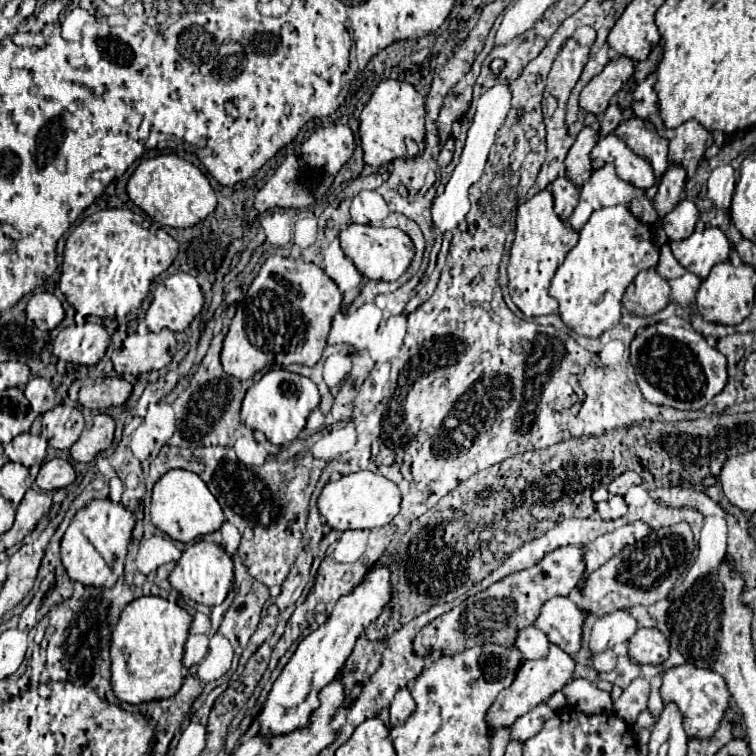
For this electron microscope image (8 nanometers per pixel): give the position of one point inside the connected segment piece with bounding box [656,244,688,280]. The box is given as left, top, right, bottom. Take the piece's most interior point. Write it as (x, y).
(668, 266)

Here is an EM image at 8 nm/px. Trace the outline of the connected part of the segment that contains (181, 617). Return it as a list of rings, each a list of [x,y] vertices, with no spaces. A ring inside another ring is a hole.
[[[140,596],[132,600],[120,614],[112,630],[110,660],[112,660],[112,690],[118,700],[142,704],[174,696],[184,680],[184,644],[192,616],[178,604],[160,596]]]

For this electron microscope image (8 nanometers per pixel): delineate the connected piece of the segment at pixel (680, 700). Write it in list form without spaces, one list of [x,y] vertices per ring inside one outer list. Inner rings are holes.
[[[682,664],[670,668],[662,678],[662,700],[676,702],[684,716],[684,730],[688,738],[712,738],[720,728],[726,710],[730,708],[730,692],[724,686],[724,678],[712,670],[694,668],[692,664]]]

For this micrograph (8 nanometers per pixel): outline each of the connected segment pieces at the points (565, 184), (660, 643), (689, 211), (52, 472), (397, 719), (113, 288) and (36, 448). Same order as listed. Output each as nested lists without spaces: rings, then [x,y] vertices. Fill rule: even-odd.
[[[560,176],[556,178],[556,182],[550,184],[552,186],[552,196],[554,196],[554,210],[562,220],[568,220],[568,216],[572,214],[572,210],[578,204],[578,188],[576,184],[566,178]]]
[[[638,628],[628,640],[628,656],[638,664],[662,664],[668,658],[668,638],[650,628]]]
[[[680,200],[672,212],[662,218],[662,228],[670,240],[688,238],[698,222],[698,208],[692,200]]]
[[[54,458],[46,464],[42,464],[36,484],[40,486],[40,490],[50,492],[50,490],[60,490],[60,488],[70,486],[74,482],[74,478],[76,478],[76,472],[74,472],[72,464],[62,458]]]
[[[404,688],[404,690],[398,690],[394,700],[390,702],[390,724],[392,726],[400,726],[408,720],[408,716],[414,712],[416,704],[410,696],[410,690]]]
[[[126,208],[98,210],[92,216],[88,216],[80,226],[76,226],[68,236],[58,288],[66,296],[68,304],[74,306],[76,314],[80,316],[94,314],[102,318],[122,318],[128,312],[140,308],[142,300],[150,290],[152,280],[174,262],[176,254],[178,254],[178,242],[170,234],[166,234],[162,226],[152,218],[134,214],[132,210]]]
[[[20,434],[8,446],[4,446],[6,456],[12,462],[20,462],[26,468],[30,468],[36,462],[42,462],[46,456],[46,440],[42,436],[32,436],[32,434]]]

